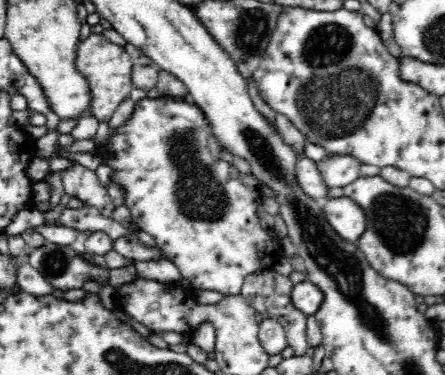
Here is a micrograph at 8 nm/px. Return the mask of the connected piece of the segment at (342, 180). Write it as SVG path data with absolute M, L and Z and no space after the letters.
M327 154L318 162L325 184L329 187L347 187L361 177L361 161L353 155Z

